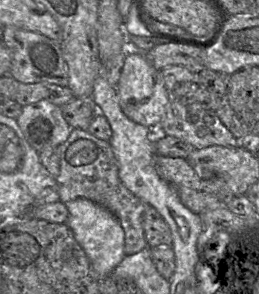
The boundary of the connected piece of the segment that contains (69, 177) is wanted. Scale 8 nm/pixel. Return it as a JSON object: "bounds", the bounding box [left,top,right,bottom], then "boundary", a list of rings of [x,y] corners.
{"bounds":[56,129,149,256],"boundary":[[[73,129],[69,138],[56,149],[60,157],[60,173],[56,177],[59,200],[68,203],[83,198],[109,210],[124,230],[126,256],[147,248],[143,220],[149,205],[133,195],[119,179],[118,163],[109,141],[100,140],[87,130]]]}

